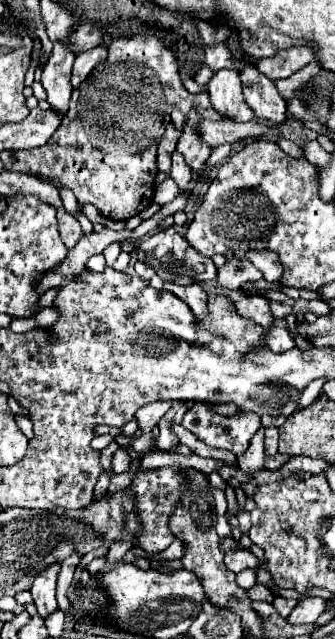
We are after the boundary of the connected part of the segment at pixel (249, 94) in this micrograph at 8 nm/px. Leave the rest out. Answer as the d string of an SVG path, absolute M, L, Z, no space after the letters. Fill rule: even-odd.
M243 64L241 68L241 84L243 84L243 96L253 114L261 120L269 120L273 124L285 124L287 104L277 92L273 80L269 80L265 74L257 70L255 64Z

